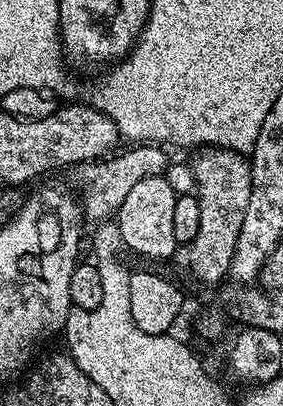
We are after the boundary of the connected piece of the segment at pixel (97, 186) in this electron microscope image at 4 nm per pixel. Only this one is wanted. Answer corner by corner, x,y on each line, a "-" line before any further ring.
138,144
127,148
129,150
123,152
121,155
118,153
112,154
108,157
103,157
99,160
90,160
88,163
78,164
74,168
73,174
75,174
75,183
81,188
81,193
85,199
83,200
83,215
87,220
91,220
91,223
106,222
116,216
118,209
122,207
124,198
131,193
132,189
135,189
135,185
139,181
143,181
147,177
160,175
162,176
168,167
169,157
164,152
165,149
157,145

